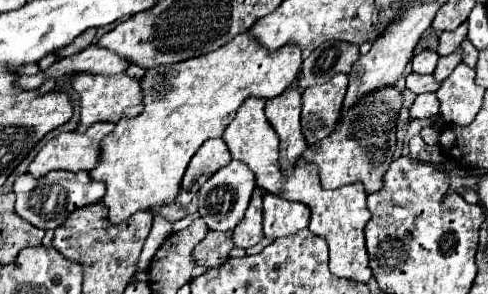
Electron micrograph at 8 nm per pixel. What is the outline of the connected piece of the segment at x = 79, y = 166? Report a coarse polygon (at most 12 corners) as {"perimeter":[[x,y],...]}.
{"perimeter":[[113,122],[61,132],[35,156],[33,178],[91,170]]}

